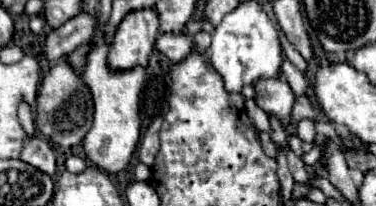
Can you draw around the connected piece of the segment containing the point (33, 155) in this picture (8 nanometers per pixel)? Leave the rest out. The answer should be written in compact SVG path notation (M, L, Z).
M31 137L25 141L21 161L41 169L47 175L55 175L55 153L45 137Z

